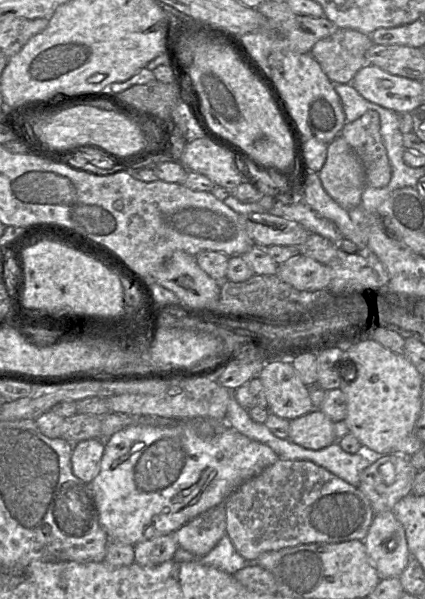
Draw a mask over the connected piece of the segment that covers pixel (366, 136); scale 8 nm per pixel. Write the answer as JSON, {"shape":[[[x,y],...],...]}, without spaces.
{"shape":[[[374,110],[367,111],[353,122],[346,122],[340,135],[361,160],[366,185],[383,188],[391,180],[392,170],[380,134],[380,117]]]}

